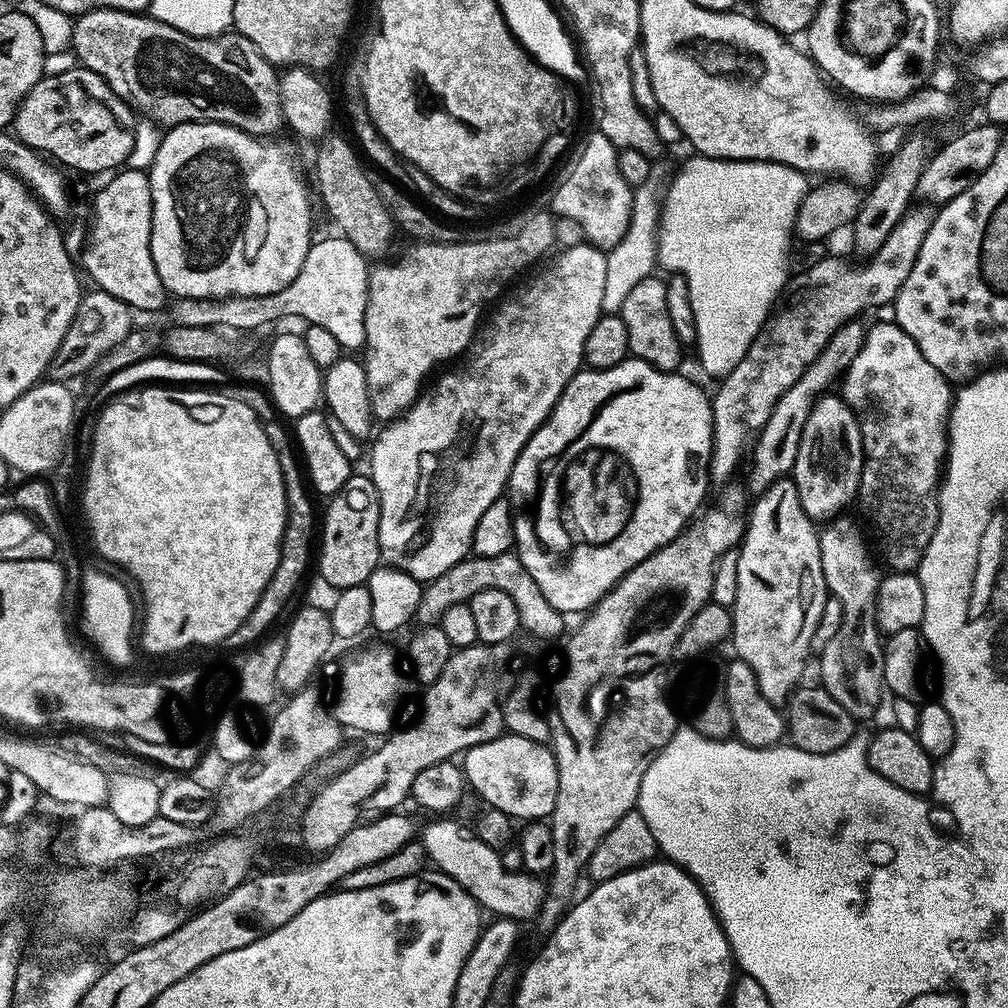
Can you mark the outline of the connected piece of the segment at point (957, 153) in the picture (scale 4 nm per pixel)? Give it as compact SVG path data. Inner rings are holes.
M981 122L977 128L968 128L960 132L949 144L944 144L936 153L931 153L925 163L922 174L918 178L916 196L919 199L929 200L935 206L943 206L953 200L962 190L966 190L978 179L994 162L994 154L998 154L998 146L1002 139L1001 129L995 124Z

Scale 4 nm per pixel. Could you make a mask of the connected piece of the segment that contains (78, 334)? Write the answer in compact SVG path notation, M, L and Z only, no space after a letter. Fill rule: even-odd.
M99 290L81 295L80 305L74 314L74 322L70 330L66 330L66 338L62 338L62 346L52 359L47 375L53 381L71 381L71 376L80 376L91 370L95 363L108 351L114 349L118 342L126 338L128 332L134 328L132 323L133 309L126 302L114 298L110 294Z

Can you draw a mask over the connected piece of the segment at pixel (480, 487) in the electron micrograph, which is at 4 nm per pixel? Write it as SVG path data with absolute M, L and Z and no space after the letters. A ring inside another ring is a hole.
M587 242L579 243L574 245L573 248L566 249L565 252L558 253L541 272L533 271L531 273L533 276L525 284L517 283L495 305L495 308L497 307L496 313L492 317L490 317L491 315L487 317L487 320L489 319L488 325L486 325L486 320L483 327L479 329L478 338L473 339L466 355L463 357L463 360L465 359L464 364L457 363L455 365L457 368L453 372L441 371L417 395L416 400L408 407L404 415L397 416L395 420L385 423L381 427L384 429L381 430L380 437L378 437L378 432L375 439L371 441L371 444L373 444L370 475L374 486L378 490L378 498L380 499L380 521L378 522L380 559L387 567L397 568L406 574L410 574L418 581L427 582L446 574L455 564L465 560L472 550L474 526L478 526L478 518L482 518L482 514L486 514L486 510L490 510L490 506L495 500L499 500L505 495L508 487L508 475L512 473L512 467L518 458L518 454L524 449L530 437L543 426L548 415L554 410L558 398L566 390L566 386L573 380L576 373L581 371L584 364L586 338L590 338L590 330L594 330L594 326L600 321L602 315L602 294L605 293L607 255L601 249L594 248Z

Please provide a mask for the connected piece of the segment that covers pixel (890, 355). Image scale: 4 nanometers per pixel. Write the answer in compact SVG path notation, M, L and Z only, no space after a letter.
M895 322L876 324L873 328L869 327L865 331L862 350L858 350L858 358L854 358L854 362L850 362L847 372L842 377L843 384L842 398L859 419L862 446L864 447L864 469L860 475L860 491L858 493L860 512L868 519L868 524L872 527L872 532L876 535L877 542L880 543L880 552L884 555L885 562L890 566L889 569L898 572L912 572L919 569L920 560L924 557L924 551L930 542L930 538L934 538L934 530L938 526L938 518L940 517L940 498L938 493L942 483L942 469L945 467L948 455L949 421L954 403L953 385L945 376L938 374L938 370L934 370L934 366L930 366L930 362L926 362L926 358L922 358L922 350L918 350L914 338L910 338L910 334L902 331L899 324Z

